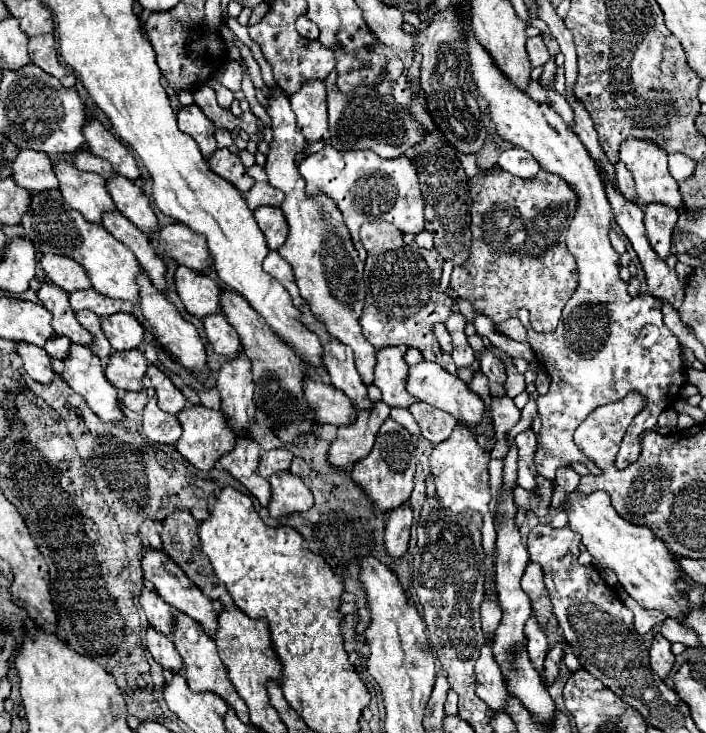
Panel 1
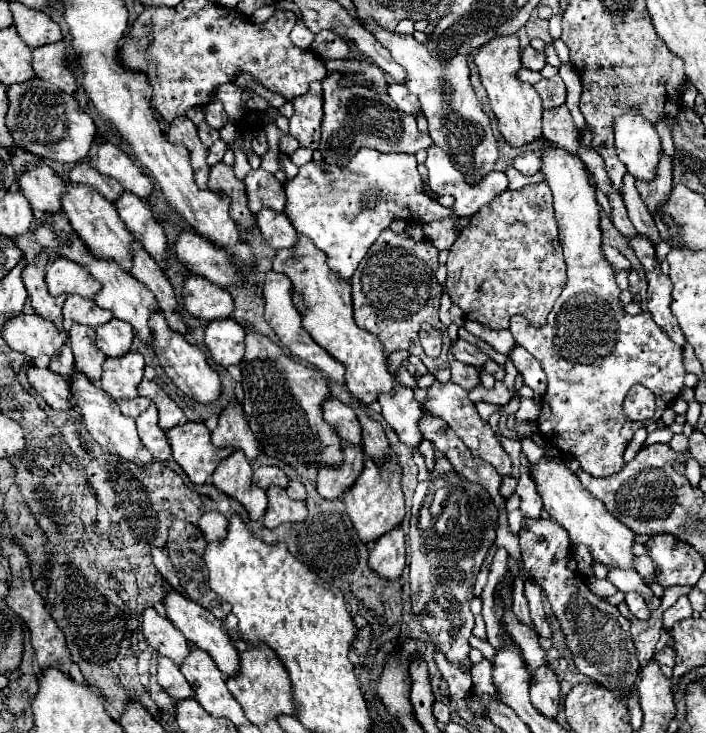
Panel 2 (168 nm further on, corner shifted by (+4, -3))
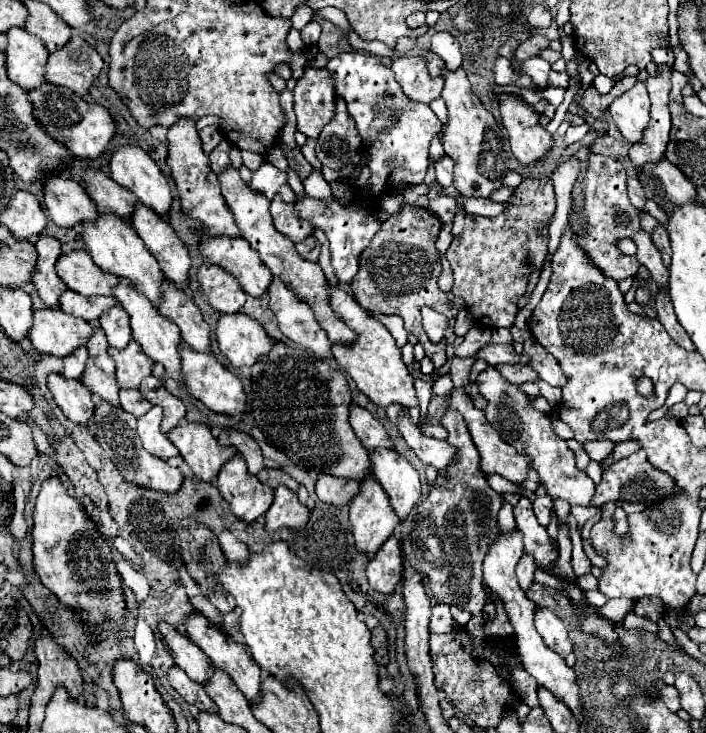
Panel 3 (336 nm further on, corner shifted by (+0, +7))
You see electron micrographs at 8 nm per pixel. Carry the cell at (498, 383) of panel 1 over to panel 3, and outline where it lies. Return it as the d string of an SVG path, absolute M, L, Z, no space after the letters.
M497 364L495 366L501 376L513 384L523 384L523 382L533 382L537 380L537 374L527 366L527 364Z

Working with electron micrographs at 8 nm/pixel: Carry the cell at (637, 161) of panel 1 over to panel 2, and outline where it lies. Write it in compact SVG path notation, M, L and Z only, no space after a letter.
M629 112L613 120L617 156L637 180L653 180L659 164L661 140L643 114Z

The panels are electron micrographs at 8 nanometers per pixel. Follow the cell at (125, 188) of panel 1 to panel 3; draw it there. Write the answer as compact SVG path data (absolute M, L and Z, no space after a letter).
M143 204L135 208L131 218L133 218L131 220L133 228L141 236L149 252L157 258L163 274L179 288L185 288L187 272L191 268L191 258L185 252L185 244L179 240L169 222Z

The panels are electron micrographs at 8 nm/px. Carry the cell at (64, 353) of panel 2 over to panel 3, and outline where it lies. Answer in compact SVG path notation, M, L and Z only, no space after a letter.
M75 348L69 356L63 358L63 374L67 378L81 378L83 370L85 370L85 360L87 360L87 350L85 348Z

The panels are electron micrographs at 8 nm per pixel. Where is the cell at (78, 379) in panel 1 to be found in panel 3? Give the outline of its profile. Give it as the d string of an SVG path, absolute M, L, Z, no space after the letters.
M101 400L101 404L95 408L95 414L93 414L93 434L97 436L99 444L105 448L105 452L109 454L109 458L115 462L115 466L121 470L121 474L125 476L127 482L133 482L137 486L147 486L147 488L153 488L153 490L159 490L159 492L175 492L179 486L181 486L181 480L183 480L183 474L179 472L179 468L173 468L169 466L165 460L159 460L157 456L149 454L137 434L135 434L135 416L125 412L121 406L115 406Z

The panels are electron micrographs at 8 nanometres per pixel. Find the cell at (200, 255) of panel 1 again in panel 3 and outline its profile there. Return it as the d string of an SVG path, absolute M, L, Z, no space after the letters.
M203 234L199 242L199 254L235 276L241 288L251 296L265 294L273 280L269 268L243 238Z

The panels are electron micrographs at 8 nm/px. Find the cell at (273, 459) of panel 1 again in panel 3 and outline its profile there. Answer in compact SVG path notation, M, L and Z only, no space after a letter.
M263 468L259 474L257 474L257 478L263 482L263 484L267 484L267 486L271 486L271 488L277 488L277 486L287 486L287 488L291 488L293 492L297 490L297 480L295 478L291 478L289 474L285 474L283 470L279 470L279 468Z

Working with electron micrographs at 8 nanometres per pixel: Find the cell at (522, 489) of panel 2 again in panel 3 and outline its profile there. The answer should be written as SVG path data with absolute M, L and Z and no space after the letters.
M539 484L537 490L535 490L535 500L533 500L533 512L535 512L537 520L539 520L539 524L543 524L543 526L549 524L551 508L553 508L553 500L549 500L549 496L545 492L545 486Z

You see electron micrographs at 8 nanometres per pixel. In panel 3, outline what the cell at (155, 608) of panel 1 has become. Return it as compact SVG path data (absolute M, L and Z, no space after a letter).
M159 622L159 632L161 632L163 642L167 644L175 664L179 668L185 668L185 672L189 672L191 680L197 680L199 684L203 684L205 676L213 670L213 664L207 658L207 654L193 640L189 640L187 634L181 634L177 628L173 628L167 622Z

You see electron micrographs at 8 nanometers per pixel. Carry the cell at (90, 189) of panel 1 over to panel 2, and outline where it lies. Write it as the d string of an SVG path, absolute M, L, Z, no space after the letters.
M67 182L67 194L63 198L63 212L65 212L73 232L81 238L81 242L87 246L87 250L95 254L95 258L117 262L121 266L121 270L131 274L131 266L133 266L131 264L133 262L131 244L135 242L135 238L125 228L123 220L119 218L113 204L109 204L105 198L101 198L101 194L91 190L91 186Z

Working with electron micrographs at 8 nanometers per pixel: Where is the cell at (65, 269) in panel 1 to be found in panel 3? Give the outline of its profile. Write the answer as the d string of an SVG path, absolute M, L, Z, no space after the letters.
M71 250L69 254L61 254L55 268L57 276L67 284L67 288L83 296L111 296L111 288L119 282L117 276L97 268L85 250Z

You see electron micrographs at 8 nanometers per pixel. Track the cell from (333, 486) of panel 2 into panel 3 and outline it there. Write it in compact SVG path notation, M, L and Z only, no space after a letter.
M319 474L315 492L321 502L343 506L359 492L359 482L349 478L337 478L331 474Z

